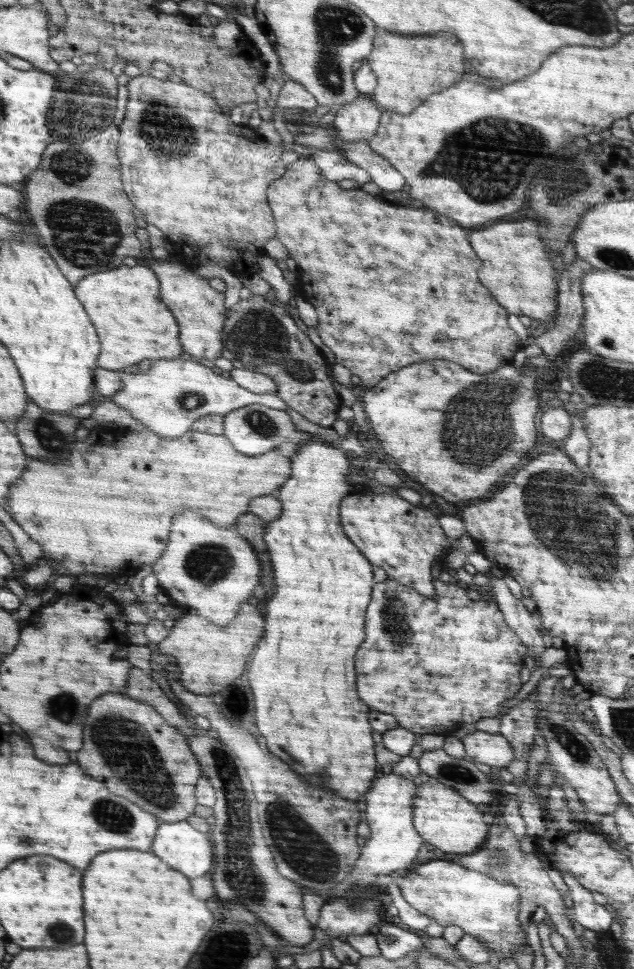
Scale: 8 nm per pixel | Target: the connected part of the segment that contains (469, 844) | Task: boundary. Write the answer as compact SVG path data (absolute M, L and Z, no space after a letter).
M431 777L427 782L418 781L413 813L413 824L422 838L444 852L452 852L452 856L477 851L488 832L484 814L476 808L476 804L460 796L457 789L450 788L449 785Z

